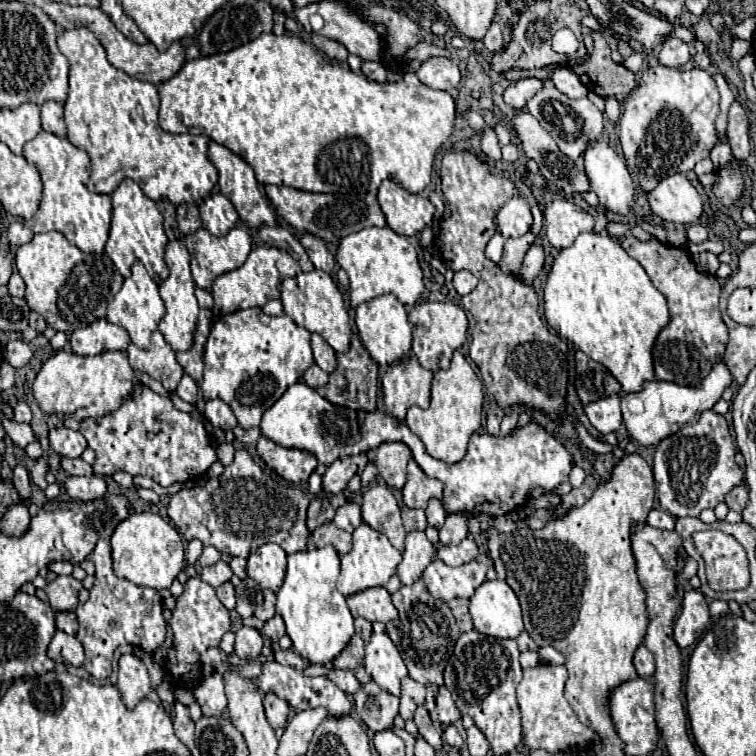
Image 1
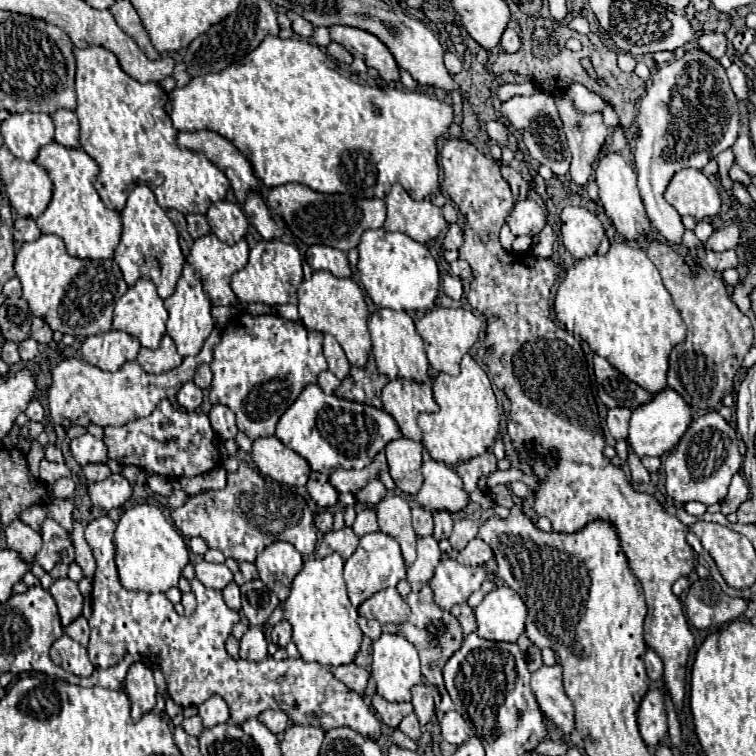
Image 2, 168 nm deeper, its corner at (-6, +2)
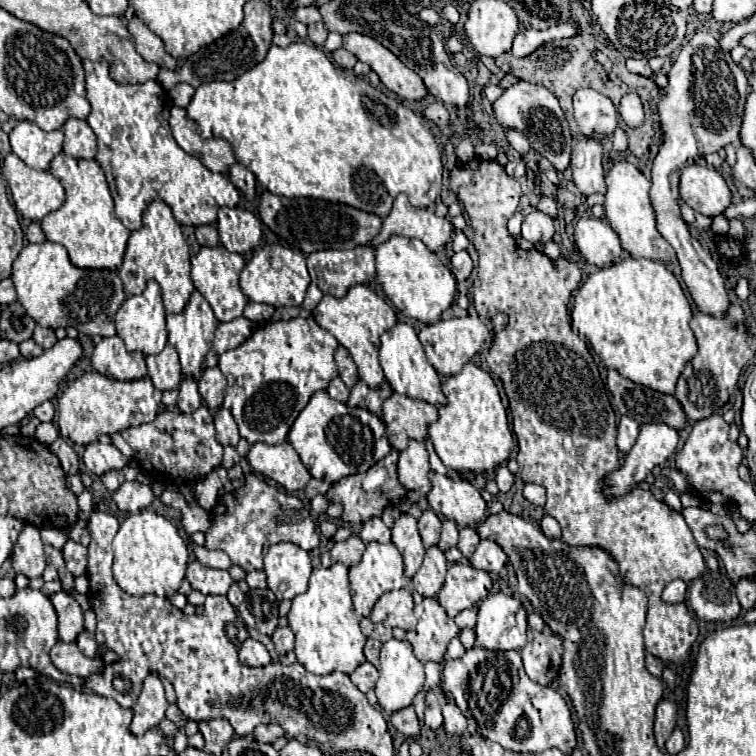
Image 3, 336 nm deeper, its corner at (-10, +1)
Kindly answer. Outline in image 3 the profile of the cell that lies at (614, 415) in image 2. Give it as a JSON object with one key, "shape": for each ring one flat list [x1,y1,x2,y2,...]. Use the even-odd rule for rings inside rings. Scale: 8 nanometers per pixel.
{"shape":[[622,417,620,423,618,423,618,437,616,437,616,445,622,453,628,453,632,449,632,445,636,443,636,437,638,437,638,431,640,431,640,425,630,419,630,417]]}

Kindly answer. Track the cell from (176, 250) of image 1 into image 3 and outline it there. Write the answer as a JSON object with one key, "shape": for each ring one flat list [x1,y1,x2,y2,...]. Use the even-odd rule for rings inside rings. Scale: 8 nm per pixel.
{"shape":[[194,291,190,301,186,303,186,307,180,313,168,313,166,315,166,323,168,323,168,341,176,347,178,355,180,355,180,365,182,365,182,373,194,377,196,381,200,379,200,365,204,361,204,355,210,349,210,343,214,339,214,331,218,325,218,319,214,317,210,303,200,295,200,291]]}

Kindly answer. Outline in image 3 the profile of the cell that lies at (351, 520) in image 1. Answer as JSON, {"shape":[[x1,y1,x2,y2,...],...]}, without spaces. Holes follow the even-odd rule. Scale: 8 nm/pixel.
{"shape":[[372,517,372,519,368,519,368,521,362,525,360,539,362,539,364,543,372,543,372,541,390,543,390,529,382,523,380,517]]}

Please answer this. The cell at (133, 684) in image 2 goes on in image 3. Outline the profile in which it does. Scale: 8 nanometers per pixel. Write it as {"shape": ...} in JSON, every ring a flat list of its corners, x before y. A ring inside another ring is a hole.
{"shape":[[148,675,144,679,142,691,132,707,134,711,134,719,130,725,130,731,134,735,142,735,144,731,158,727,158,723,164,719,168,701,164,695,164,685,156,675]]}

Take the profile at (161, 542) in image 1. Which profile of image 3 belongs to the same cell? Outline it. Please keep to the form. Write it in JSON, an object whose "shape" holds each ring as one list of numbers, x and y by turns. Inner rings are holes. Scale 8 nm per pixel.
{"shape":[[142,509,130,515,118,529,114,543,114,579,128,595,164,595,180,589,188,567,188,545,178,529,160,513]]}

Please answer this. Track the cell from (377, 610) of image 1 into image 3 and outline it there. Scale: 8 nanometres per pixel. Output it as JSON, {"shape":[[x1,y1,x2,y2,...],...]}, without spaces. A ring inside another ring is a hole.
{"shape":[[408,587,398,591,388,591,372,607,370,621,382,623,384,627,400,627,404,631,410,631,416,625,412,607,414,601,412,601,412,591]]}

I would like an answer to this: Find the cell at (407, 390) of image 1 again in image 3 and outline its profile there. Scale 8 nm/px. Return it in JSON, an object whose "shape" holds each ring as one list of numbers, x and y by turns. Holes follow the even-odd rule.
{"shape":[[392,393,384,401,382,419,388,427,390,445,402,451,410,439,426,439,426,427,438,419,438,407,400,393]]}

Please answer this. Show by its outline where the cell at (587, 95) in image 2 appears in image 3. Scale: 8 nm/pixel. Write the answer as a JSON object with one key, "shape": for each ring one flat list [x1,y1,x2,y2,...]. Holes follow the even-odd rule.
{"shape":[[578,89,574,93,574,119,576,119,582,135,590,135,590,133,596,131,596,133,600,133,604,137,604,135,610,135,616,129,618,111,616,111,616,107,612,105,612,101,606,95,600,95,594,89]]}

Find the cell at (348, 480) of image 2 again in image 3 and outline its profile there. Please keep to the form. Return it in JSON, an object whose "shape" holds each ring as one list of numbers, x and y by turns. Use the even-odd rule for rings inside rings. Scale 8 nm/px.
{"shape":[[392,449,382,461,378,461,366,473,356,473,356,475,342,477,340,481,336,481,330,487,326,497,330,501,340,501,344,505,342,521,362,523,362,521,366,521,366,519,370,519,374,515,380,515,386,505,392,505,394,501,398,501,398,499,402,499,406,495,406,489,402,487,402,483,398,481,398,475,396,475,396,461,398,461,398,451]]}

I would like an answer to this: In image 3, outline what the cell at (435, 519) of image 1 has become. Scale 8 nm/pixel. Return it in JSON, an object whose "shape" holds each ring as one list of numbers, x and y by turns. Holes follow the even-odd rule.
{"shape":[[442,519,442,535,440,535,440,541,438,541,438,547,442,551,454,547,458,543,458,525,456,521,452,519]]}

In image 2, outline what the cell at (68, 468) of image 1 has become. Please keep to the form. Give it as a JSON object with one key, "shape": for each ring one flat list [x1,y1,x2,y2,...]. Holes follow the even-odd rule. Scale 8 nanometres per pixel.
{"shape":[[88,464,82,468,84,476,88,478,88,482,100,482,100,480,106,480,112,470,106,466,106,464]]}

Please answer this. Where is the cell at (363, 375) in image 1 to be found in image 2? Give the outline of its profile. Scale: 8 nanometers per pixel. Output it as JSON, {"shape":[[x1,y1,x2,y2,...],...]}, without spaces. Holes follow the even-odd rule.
{"shape":[[370,356,366,368,352,368,352,372,342,380,340,388,334,394,344,400,354,400,354,402,370,404,374,408,382,408,380,392,386,384,388,378,378,374,374,358]]}

